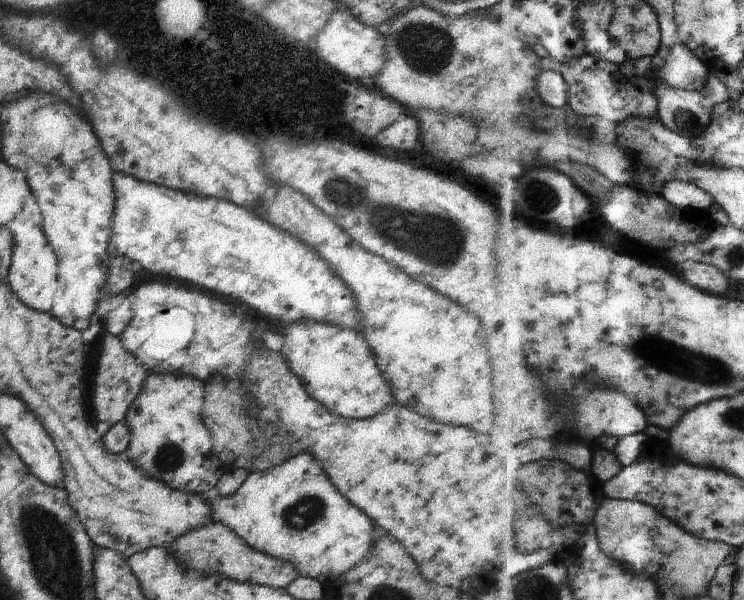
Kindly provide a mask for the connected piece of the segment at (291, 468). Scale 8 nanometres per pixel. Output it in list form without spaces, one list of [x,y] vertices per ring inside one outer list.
[[[308,452],[289,458],[280,466],[249,473],[238,491],[230,496],[218,495],[208,500],[208,504],[212,521],[224,523],[258,552],[293,564],[300,577],[312,577],[321,583],[336,580],[338,576],[363,562],[378,536],[371,518],[340,494],[323,468]]]

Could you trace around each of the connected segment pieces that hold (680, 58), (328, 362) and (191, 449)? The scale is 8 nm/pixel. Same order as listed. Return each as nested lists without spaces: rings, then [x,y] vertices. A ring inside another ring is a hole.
[[[676,46],[670,54],[670,64],[666,64],[656,76],[674,88],[702,90],[708,74],[708,66],[704,68],[704,62],[688,46]]]
[[[306,321],[289,324],[282,330],[282,334],[286,342],[280,353],[286,358],[288,366],[294,370],[296,376],[302,379],[306,392],[314,400],[320,400],[320,404],[332,414],[347,419],[367,419],[397,403],[392,392],[393,388],[383,377],[376,357],[362,332],[348,327],[339,327],[332,323]]]
[[[170,373],[147,374],[142,390],[136,400],[128,408],[124,422],[130,431],[130,442],[124,456],[137,469],[149,473],[152,478],[162,481],[171,489],[176,489],[201,495],[217,485],[219,478],[224,474],[222,462],[214,454],[210,431],[205,427],[202,407],[204,402],[204,382],[188,375],[173,375]]]

